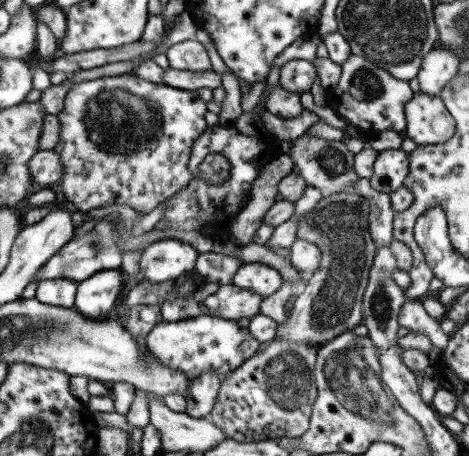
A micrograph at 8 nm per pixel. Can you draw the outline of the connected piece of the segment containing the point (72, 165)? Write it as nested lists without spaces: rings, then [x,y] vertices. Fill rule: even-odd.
[[[130,73],[76,84],[66,95],[64,110],[57,115],[60,140],[53,149],[62,161],[63,196],[73,209],[84,213],[107,204],[128,204],[140,215],[150,213],[160,202],[186,188],[193,177],[186,165],[192,145],[206,131],[206,112],[207,104],[199,92],[156,84]]]

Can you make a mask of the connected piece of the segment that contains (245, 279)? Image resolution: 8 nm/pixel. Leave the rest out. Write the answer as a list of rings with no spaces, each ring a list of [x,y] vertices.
[[[244,263],[233,274],[233,283],[260,296],[274,294],[283,283],[278,270],[262,263]]]

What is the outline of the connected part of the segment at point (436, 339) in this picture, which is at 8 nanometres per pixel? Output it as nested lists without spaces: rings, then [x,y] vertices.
[[[406,301],[400,307],[398,324],[412,332],[423,332],[434,346],[446,348],[451,334],[445,334],[440,327],[441,321],[430,317],[418,301]]]

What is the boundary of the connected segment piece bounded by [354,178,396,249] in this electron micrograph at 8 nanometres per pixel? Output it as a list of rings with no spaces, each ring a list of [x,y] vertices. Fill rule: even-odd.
[[[359,178],[355,182],[354,191],[369,202],[368,214],[369,232],[379,249],[381,246],[390,245],[393,238],[393,219],[391,196],[388,193],[375,191],[369,179]]]

